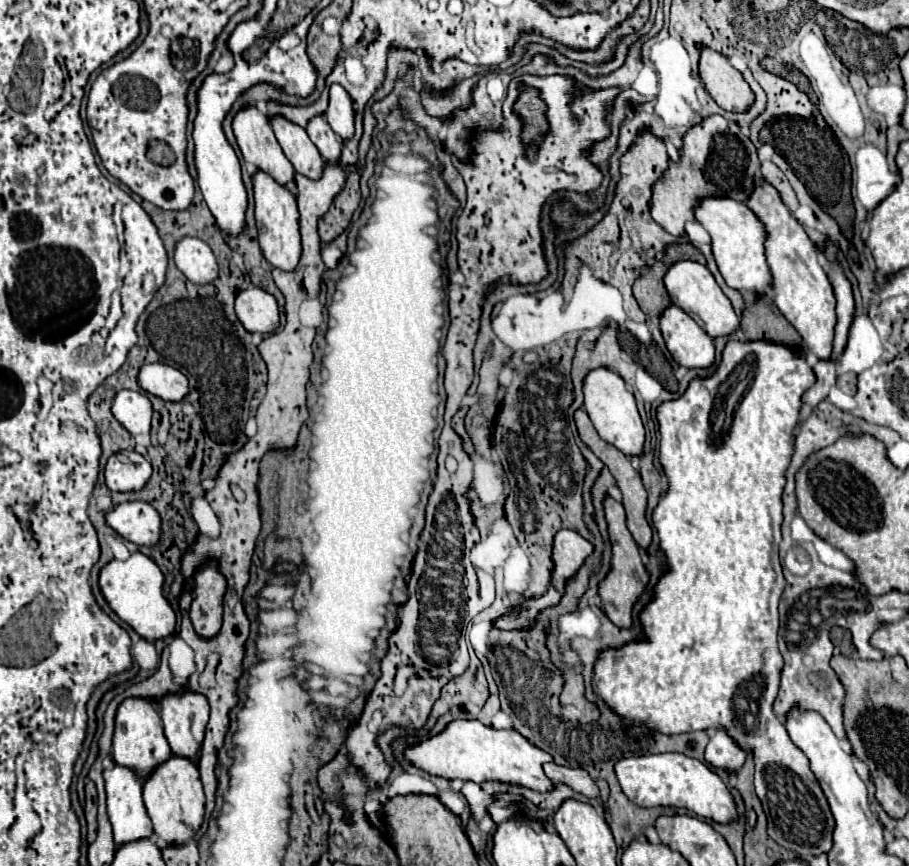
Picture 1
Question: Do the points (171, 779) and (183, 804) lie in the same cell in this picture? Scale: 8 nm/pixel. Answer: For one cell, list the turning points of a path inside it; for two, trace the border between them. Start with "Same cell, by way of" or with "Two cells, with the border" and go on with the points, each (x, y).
Same cell, by way of (183, 787)

